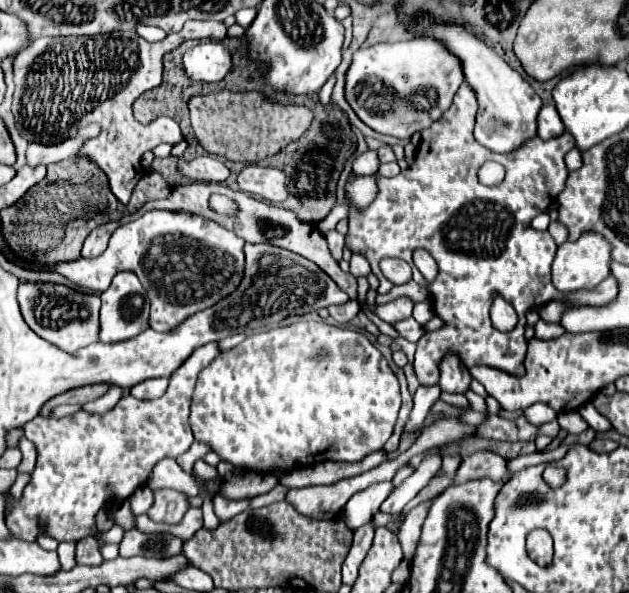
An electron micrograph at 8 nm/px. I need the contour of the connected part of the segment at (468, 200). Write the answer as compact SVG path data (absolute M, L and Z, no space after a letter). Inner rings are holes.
M461 84L461 88L453 98L451 108L445 110L445 114L437 122L433 122L429 128L421 130L423 140L409 168L401 170L395 178L385 178L381 174L375 174L379 192L365 210L357 210L355 204L349 198L345 198L345 204L349 206L349 232L345 236L345 244L353 254L361 254L369 260L373 274L381 282L377 292L385 294L393 288L393 284L383 276L379 262L383 258L401 258L413 266L413 280L419 286L425 286L429 290L431 302L435 306L435 314L443 320L443 326L439 330L425 334L417 342L413 368L421 384L439 384L439 364L441 364L441 358L445 358L445 354L457 354L467 368L475 364L485 364L491 368L505 370L507 374L525 374L525 366L523 366L525 354L527 354L527 340L523 336L525 314L551 300L567 298L567 294L561 294L559 290L555 290L551 282L551 262L555 258L557 244L549 232L533 230L531 220L543 214L565 188L569 170L563 158L575 146L573 136L569 136L567 132L563 132L553 140L541 140L537 136L537 138L531 138L525 146L521 146L521 150L513 150L509 154L497 154L497 152L485 150L485 146L475 142L473 138L475 112L477 112L475 94L467 84ZM487 160L493 160L505 166L505 180L497 186L483 186L477 178L477 170ZM417 248L425 248L439 266L439 274L433 282L427 282L411 260ZM495 294L503 296L519 316L519 322L511 332L499 332L491 324L489 310L493 306Z

